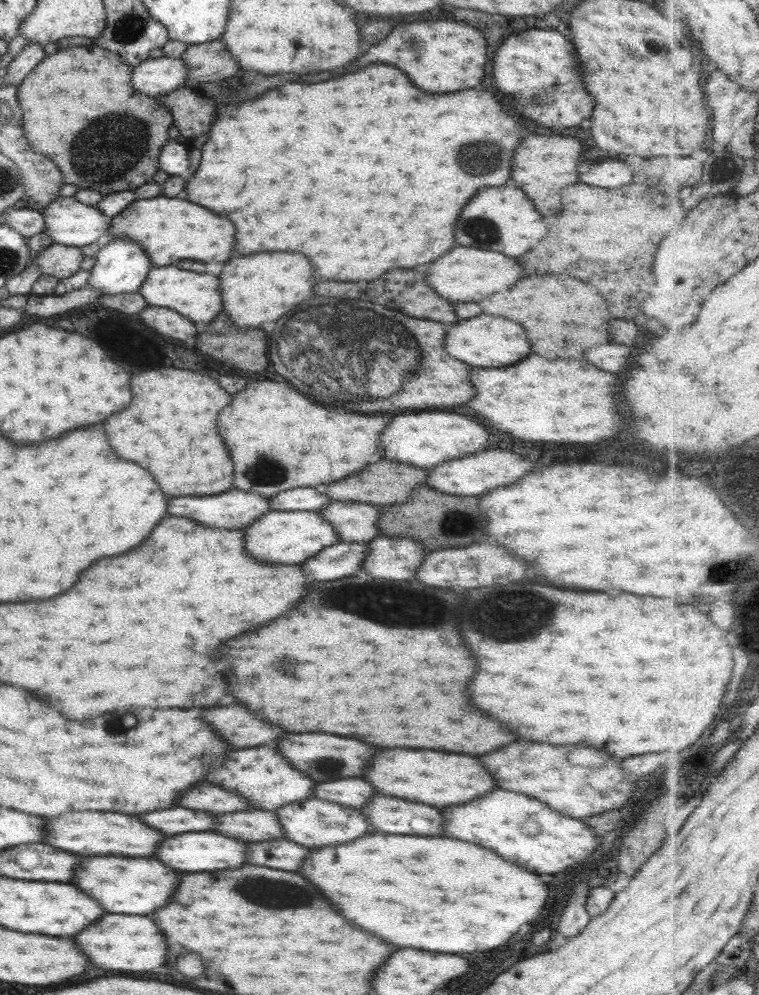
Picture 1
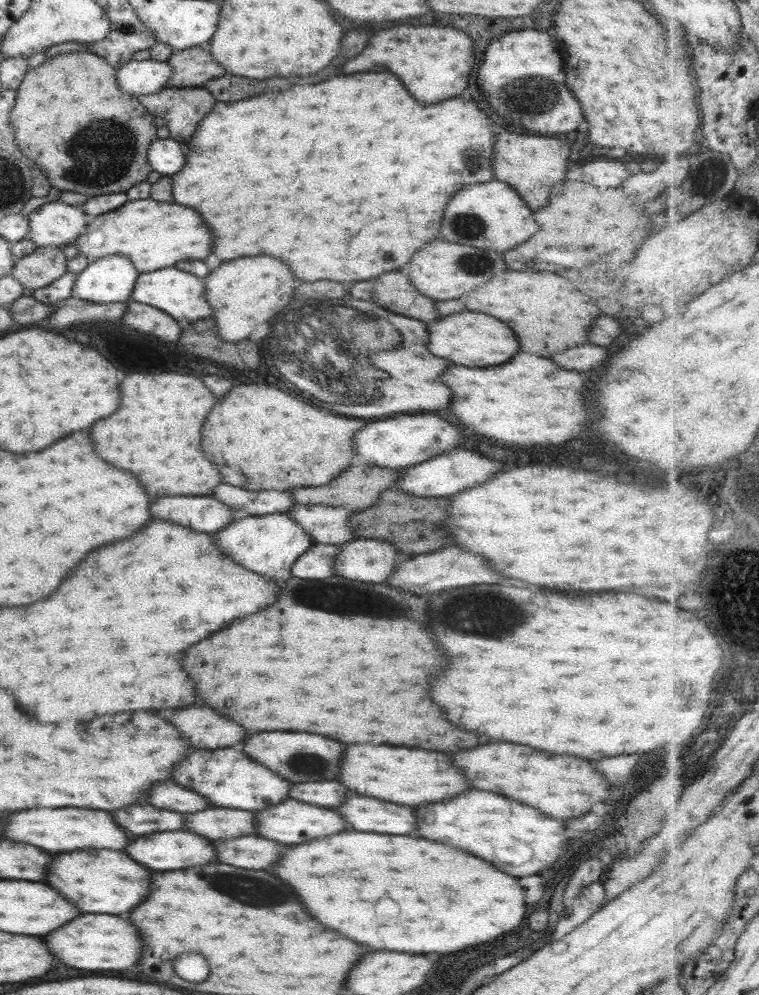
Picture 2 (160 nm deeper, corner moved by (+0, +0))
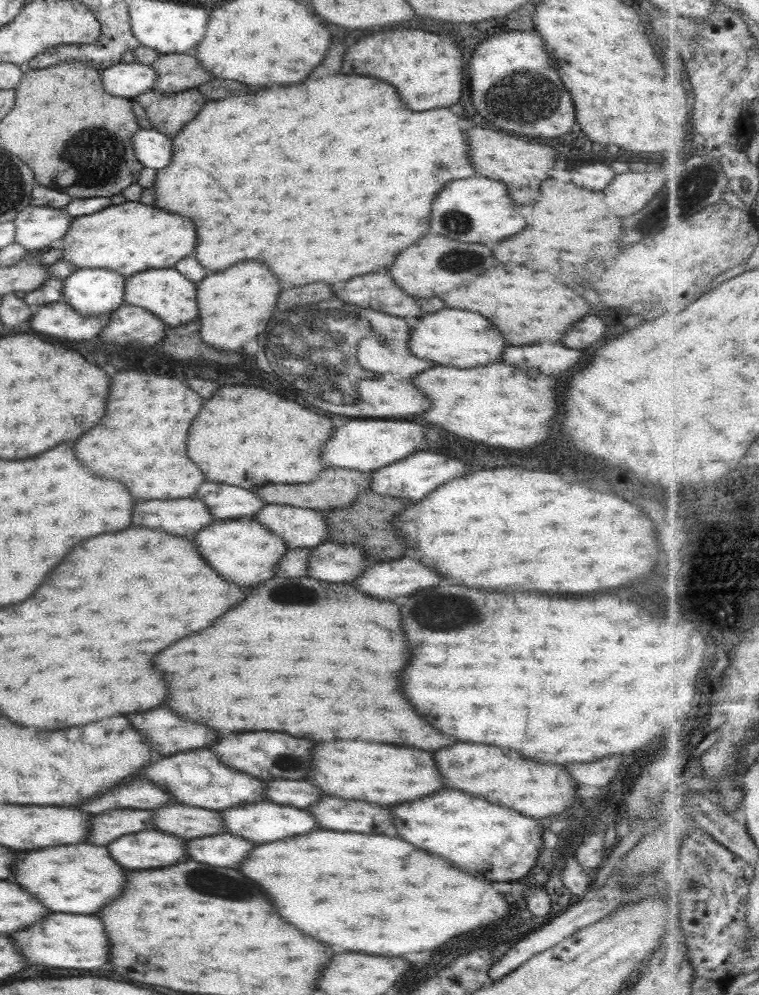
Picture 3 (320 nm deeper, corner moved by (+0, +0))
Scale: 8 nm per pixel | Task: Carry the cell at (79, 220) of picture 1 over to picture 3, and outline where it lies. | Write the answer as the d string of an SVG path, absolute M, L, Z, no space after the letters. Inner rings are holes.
M27 205L12 220L14 242L28 253L40 253L49 248L49 243L59 240L67 232L71 217L62 209Z

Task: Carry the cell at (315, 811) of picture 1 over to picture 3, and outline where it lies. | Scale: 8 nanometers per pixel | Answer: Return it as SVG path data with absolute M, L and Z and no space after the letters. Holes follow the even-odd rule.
M269 801L254 803L245 803L242 805L232 806L229 809L218 811L223 828L233 836L241 836L243 840L263 844L263 842L273 842L279 838L289 838L297 834L305 834L311 828L315 828L313 818L305 810L297 809L291 806L281 806Z

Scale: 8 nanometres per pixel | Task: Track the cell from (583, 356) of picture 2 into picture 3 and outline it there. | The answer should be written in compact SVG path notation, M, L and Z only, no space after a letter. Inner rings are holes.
M537 342L531 346L507 346L499 362L515 370L537 370L541 374L559 374L571 368L581 358L581 352L559 346Z

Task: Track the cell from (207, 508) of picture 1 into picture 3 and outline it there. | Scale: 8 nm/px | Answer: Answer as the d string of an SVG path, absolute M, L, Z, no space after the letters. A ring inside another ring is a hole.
M147 500L137 502L131 510L131 526L145 526L175 536L194 536L215 520L198 500Z

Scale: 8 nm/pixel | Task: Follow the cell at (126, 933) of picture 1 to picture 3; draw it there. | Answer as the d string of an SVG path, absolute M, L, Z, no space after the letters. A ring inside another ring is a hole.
M49 914L25 930L9 934L11 942L23 954L27 964L65 968L65 970L95 970L107 962L107 938L95 916L83 914Z

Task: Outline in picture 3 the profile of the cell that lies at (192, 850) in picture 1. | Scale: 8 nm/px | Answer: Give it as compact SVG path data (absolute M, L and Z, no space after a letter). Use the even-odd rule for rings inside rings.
M141 830L137 834L115 838L115 842L107 846L107 852L127 870L163 868L183 858L183 840L157 830Z

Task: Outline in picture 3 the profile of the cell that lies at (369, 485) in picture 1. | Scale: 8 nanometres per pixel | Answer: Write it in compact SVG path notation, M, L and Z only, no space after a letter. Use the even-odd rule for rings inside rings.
M324 467L318 472L317 478L305 484L267 485L257 488L254 493L263 504L279 504L295 506L325 512L335 507L347 506L354 501L355 495L367 489L370 483L370 473L349 470L345 468Z

